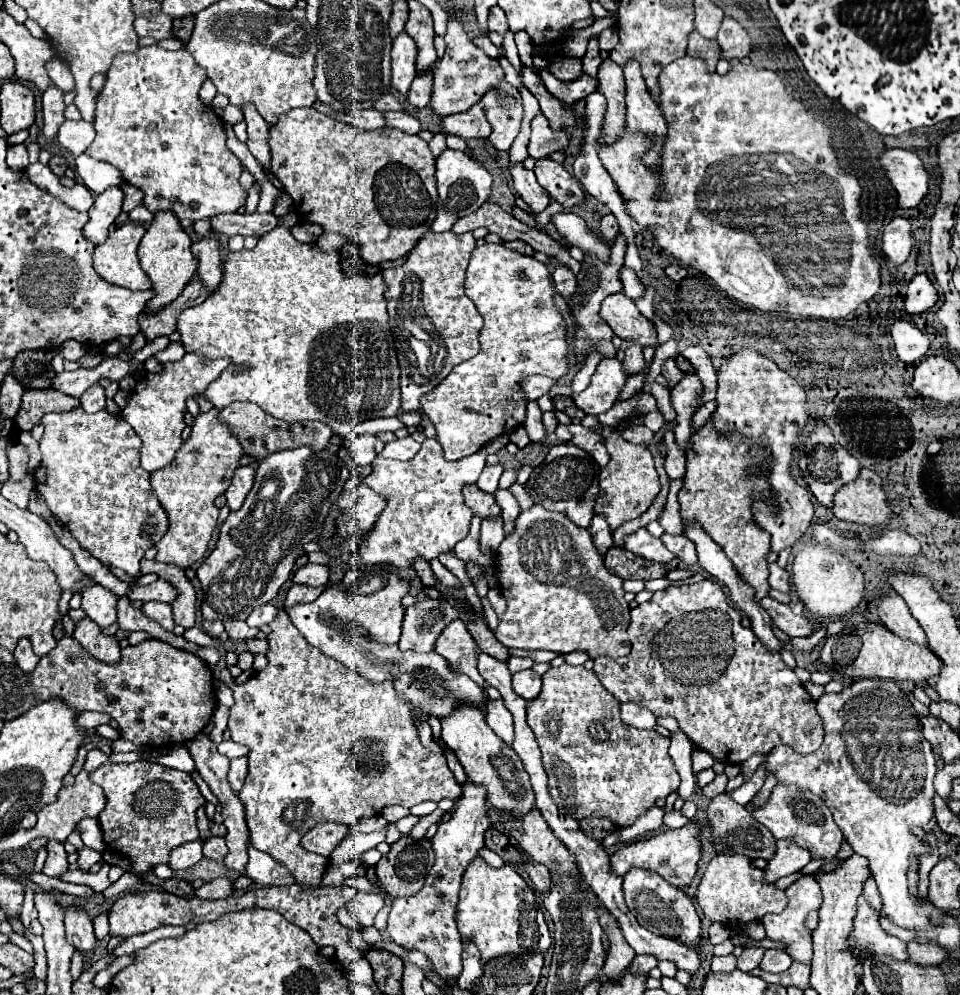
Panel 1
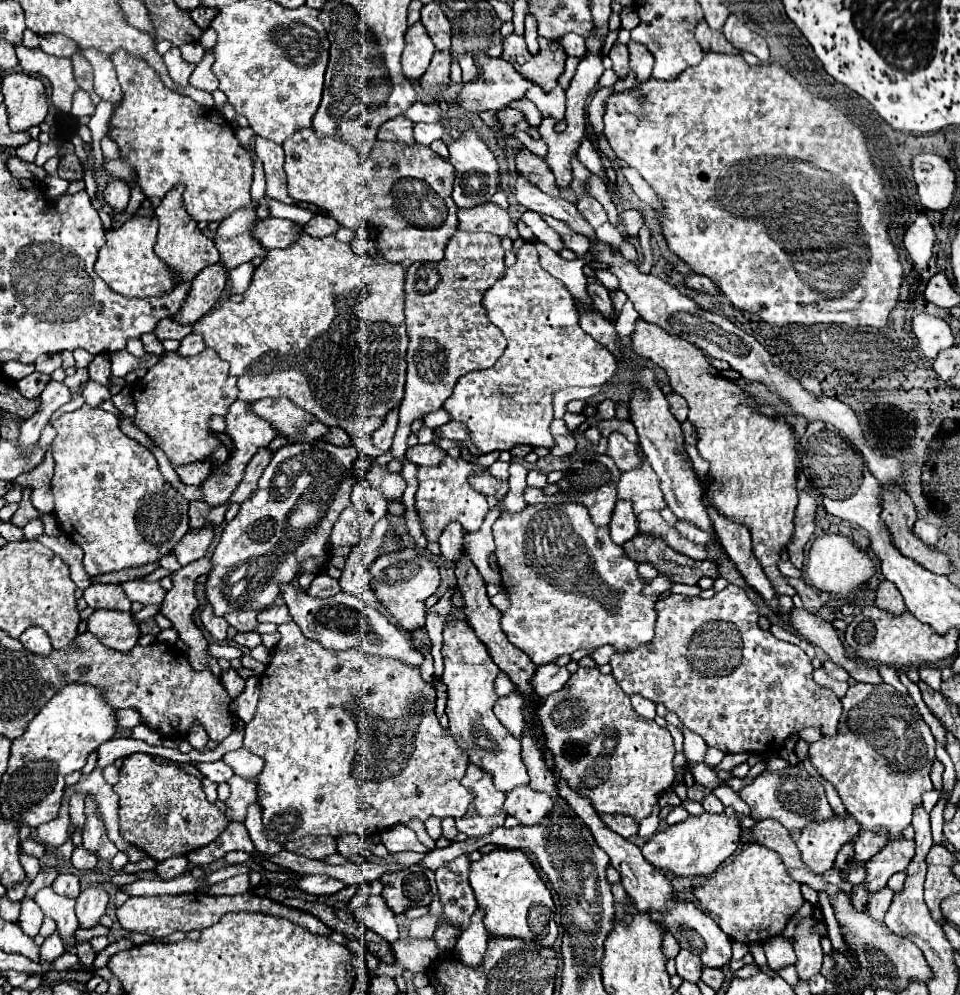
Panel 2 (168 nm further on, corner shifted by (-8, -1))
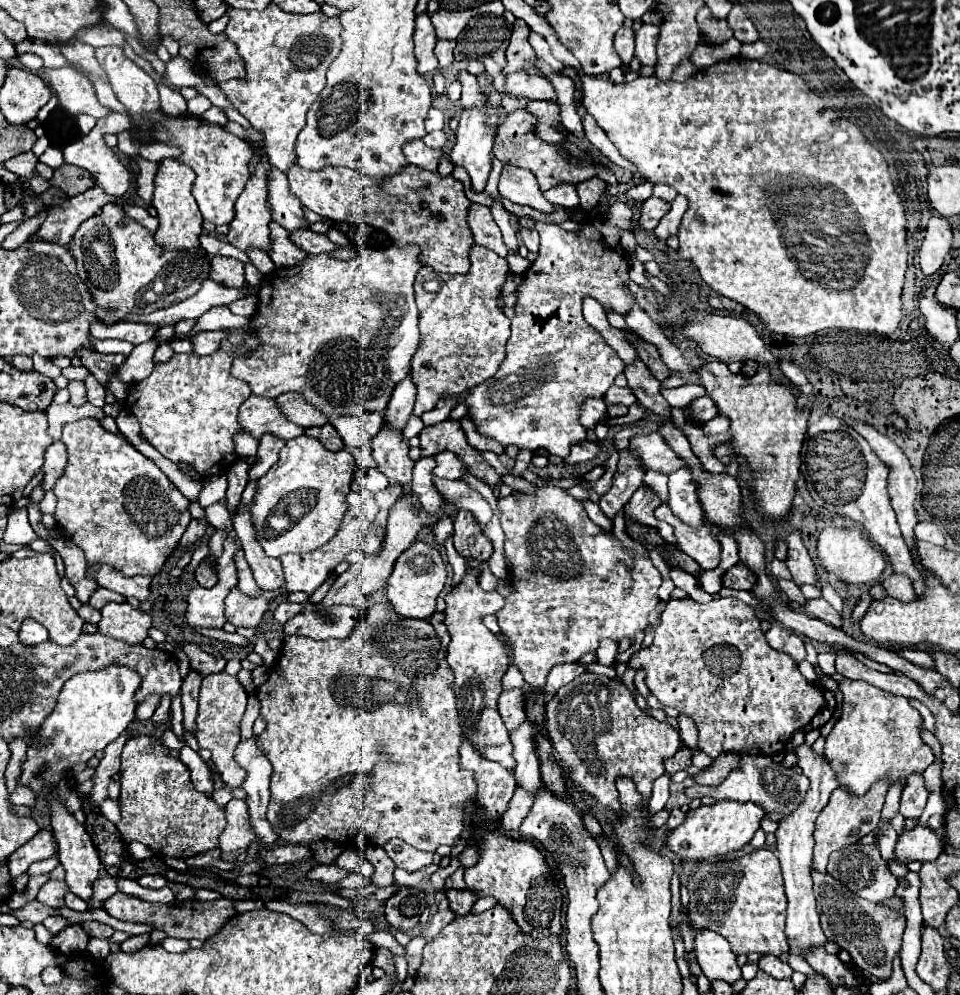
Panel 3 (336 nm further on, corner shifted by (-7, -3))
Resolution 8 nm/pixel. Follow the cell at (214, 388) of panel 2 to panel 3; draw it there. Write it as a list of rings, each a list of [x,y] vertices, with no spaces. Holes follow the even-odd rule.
[[[222,349],[206,357],[198,357],[194,353],[174,355],[166,363],[156,363],[154,371],[146,379],[142,379],[136,385],[130,385],[126,397],[126,407],[140,421],[142,435],[146,437],[146,441],[172,463],[188,465],[200,479],[204,479],[206,475],[210,477],[214,473],[216,475],[226,473],[226,469],[236,461],[234,435],[242,431],[238,423],[238,409],[240,403],[244,403],[252,395],[252,391],[246,383],[240,383],[236,377],[232,377],[230,367],[232,367],[232,355]]]

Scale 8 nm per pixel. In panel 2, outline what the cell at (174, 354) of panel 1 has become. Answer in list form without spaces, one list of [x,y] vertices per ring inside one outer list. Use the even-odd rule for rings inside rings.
[[[187,335],[181,341],[181,347],[177,349],[177,353],[183,357],[193,357],[193,355],[199,355],[203,349],[205,349],[205,343],[199,335]]]

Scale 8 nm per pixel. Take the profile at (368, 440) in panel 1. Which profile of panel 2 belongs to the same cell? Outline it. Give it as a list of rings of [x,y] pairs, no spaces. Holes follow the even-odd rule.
[[[393,409],[391,413],[387,413],[387,417],[383,417],[383,427],[379,427],[375,433],[373,433],[373,445],[379,447],[381,451],[389,451],[391,447],[391,441],[393,441],[393,433],[397,429],[397,409]]]

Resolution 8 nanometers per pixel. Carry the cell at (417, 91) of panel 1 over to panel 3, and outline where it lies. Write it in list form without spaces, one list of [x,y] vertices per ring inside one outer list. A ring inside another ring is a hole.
[[[438,39],[434,53],[436,53],[438,61],[440,61],[440,67],[446,67],[446,65],[452,63],[452,51],[454,51],[454,47],[456,47],[456,41],[450,41],[450,39]]]

